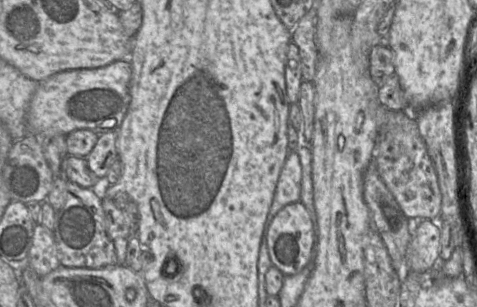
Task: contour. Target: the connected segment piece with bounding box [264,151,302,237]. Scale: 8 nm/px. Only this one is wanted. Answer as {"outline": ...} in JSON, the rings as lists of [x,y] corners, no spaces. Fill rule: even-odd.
{"outline":[[[290,151],[281,169],[274,196],[264,226],[264,235],[267,237],[268,227],[273,216],[286,205],[299,202],[301,197],[302,167],[300,157],[296,151]]]}

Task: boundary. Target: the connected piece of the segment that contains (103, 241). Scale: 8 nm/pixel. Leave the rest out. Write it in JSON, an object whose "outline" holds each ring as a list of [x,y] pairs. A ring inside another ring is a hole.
{"outline":[[[68,181],[66,201],[63,207],[56,211],[53,231],[61,266],[98,269],[118,264],[113,240],[106,233],[102,199],[91,188],[83,188]]]}

